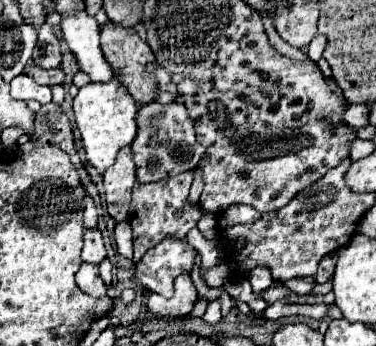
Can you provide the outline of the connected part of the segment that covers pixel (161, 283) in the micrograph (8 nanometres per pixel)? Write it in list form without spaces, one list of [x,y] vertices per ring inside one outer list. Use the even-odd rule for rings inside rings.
[[[166,238],[148,250],[136,264],[134,282],[148,292],[156,292],[168,298],[174,294],[174,280],[182,272],[192,272],[194,258],[196,250],[188,244],[186,238]]]

